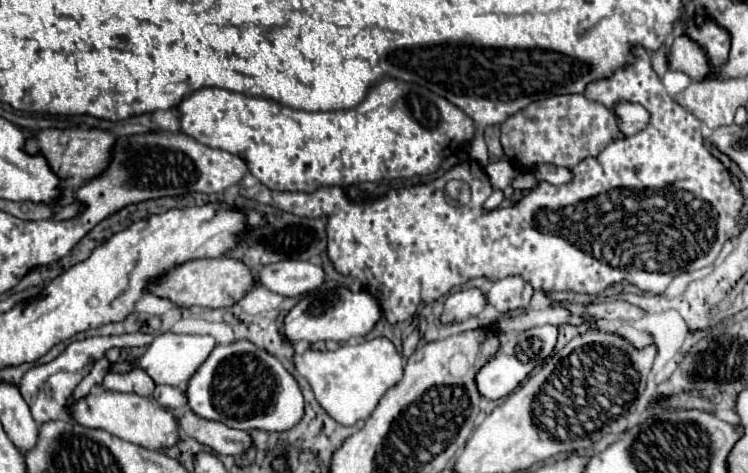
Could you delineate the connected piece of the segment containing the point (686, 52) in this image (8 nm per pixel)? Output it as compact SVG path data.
M686 35L674 39L668 61L670 61L670 69L682 71L690 75L692 79L704 79L710 75L710 67L708 67L704 49L698 43L694 43L692 39L688 39Z

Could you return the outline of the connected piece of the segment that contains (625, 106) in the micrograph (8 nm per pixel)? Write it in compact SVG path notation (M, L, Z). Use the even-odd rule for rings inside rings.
M620 103L614 115L624 135L636 135L648 125L648 111L638 103Z

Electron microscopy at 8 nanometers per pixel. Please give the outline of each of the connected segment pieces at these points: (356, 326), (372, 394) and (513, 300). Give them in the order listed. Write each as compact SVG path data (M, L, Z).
M334 287L334 289L324 289L324 291L314 291L306 297L300 299L292 307L292 311L284 319L284 337L294 345L298 341L348 341L350 337L364 337L376 321L380 319L380 307L372 295L366 291L352 293L346 287Z
M386 337L344 345L336 351L308 349L304 355L294 355L294 365L296 373L310 383L316 401L340 425L356 425L358 421L368 419L382 395L402 379L404 369L400 353Z
M512 275L512 277L496 281L492 285L492 289L486 293L486 299L500 313L508 313L508 311L528 307L532 293L534 293L534 289L528 281L524 281L520 275Z

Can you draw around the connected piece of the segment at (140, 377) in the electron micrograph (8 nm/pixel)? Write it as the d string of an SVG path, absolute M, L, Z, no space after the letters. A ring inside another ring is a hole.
M139 368L126 374L109 371L104 377L102 386L121 393L136 393L157 403L152 395L156 384L144 370Z

